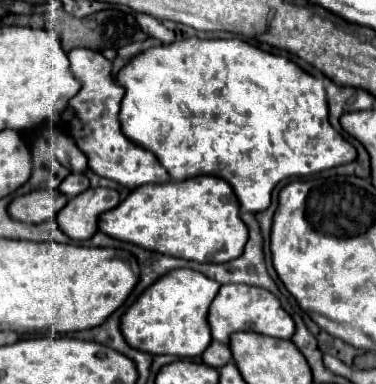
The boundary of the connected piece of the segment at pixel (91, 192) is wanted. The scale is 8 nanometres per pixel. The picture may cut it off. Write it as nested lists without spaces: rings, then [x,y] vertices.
[[[88,189],[78,197],[68,199],[66,207],[56,215],[60,229],[74,241],[90,239],[98,229],[98,217],[120,203],[114,189]]]

